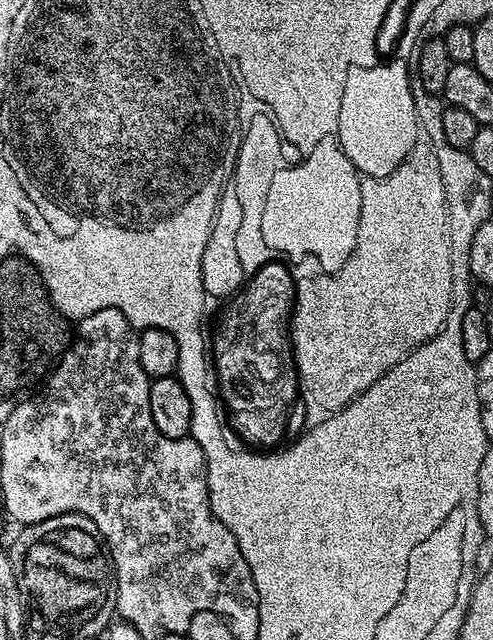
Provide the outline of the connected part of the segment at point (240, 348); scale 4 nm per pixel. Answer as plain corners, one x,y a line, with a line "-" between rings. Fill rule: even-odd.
272,262
258,268
235,293
235,297
235,306
230,299
222,305
223,313
215,324
215,337
212,335
209,340
209,352
219,383
219,398
231,427
248,448
275,450
284,443
283,431
287,428
291,407
294,404
296,407
299,391
299,373
295,371
295,354
291,347
289,327
295,302
295,283
291,280
291,272
286,264

